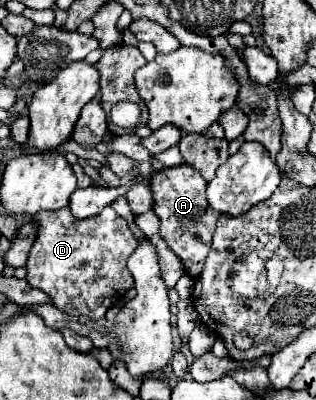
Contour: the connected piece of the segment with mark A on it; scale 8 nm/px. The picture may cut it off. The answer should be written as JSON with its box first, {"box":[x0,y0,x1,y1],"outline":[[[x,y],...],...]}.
{"box":[139,162,221,278],"outline":[[[141,162],[139,170],[141,170],[141,178],[149,182],[149,188],[153,192],[153,212],[159,216],[159,222],[161,222],[161,228],[159,228],[161,238],[167,242],[173,254],[183,262],[185,274],[195,278],[203,268],[203,262],[211,248],[215,224],[221,216],[217,210],[209,208],[209,202],[205,198],[207,182],[189,164],[153,170],[149,162]]]}

